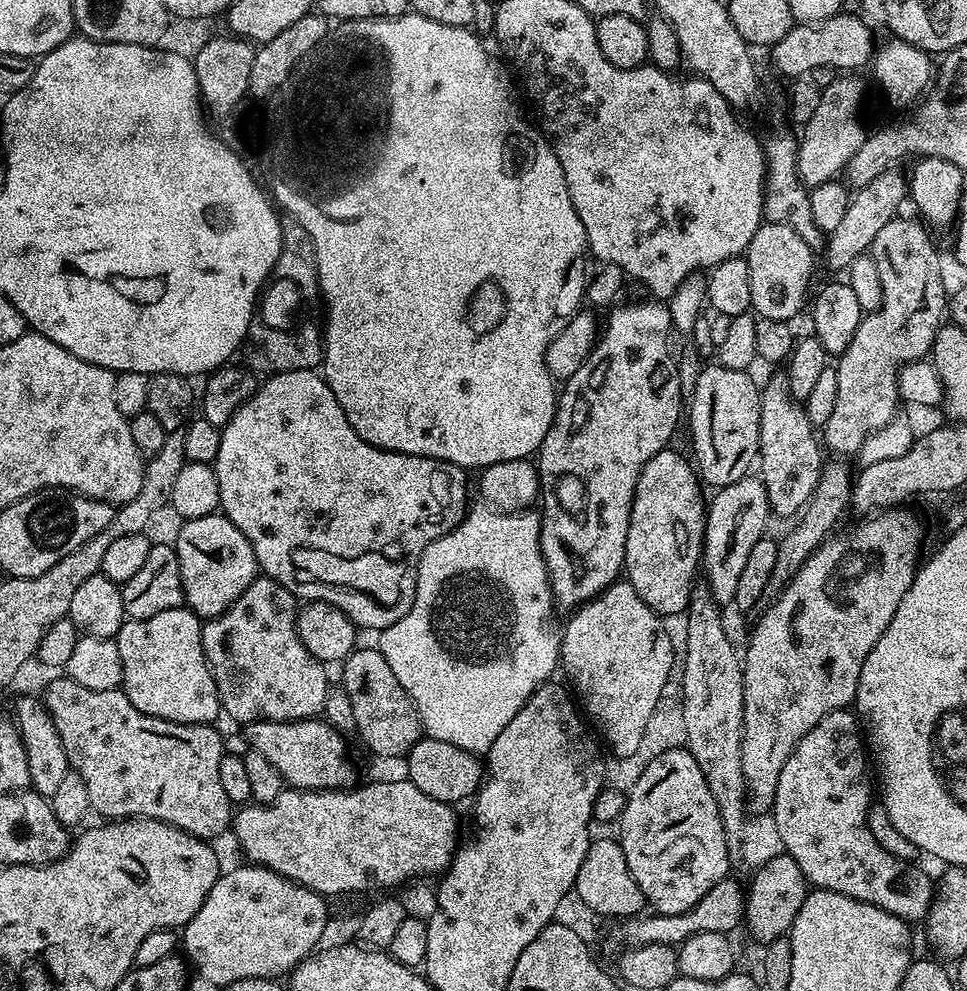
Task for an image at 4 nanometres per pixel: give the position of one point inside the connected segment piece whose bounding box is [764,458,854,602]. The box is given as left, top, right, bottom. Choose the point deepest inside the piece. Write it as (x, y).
(833, 493)

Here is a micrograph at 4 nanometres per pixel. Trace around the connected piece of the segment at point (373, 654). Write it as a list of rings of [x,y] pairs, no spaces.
[[[360,646],[342,661],[342,668],[342,687],[354,709],[355,731],[360,732],[361,742],[376,756],[407,757],[412,747],[425,735],[425,731],[410,694],[406,694],[394,670],[390,670],[390,662],[386,662],[379,647]]]

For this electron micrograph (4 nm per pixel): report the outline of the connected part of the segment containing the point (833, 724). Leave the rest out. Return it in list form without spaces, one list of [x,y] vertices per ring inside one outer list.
[[[839,708],[837,712],[822,718],[822,722],[814,726],[814,730],[800,739],[786,766],[782,766],[770,814],[777,823],[785,853],[794,858],[794,862],[798,862],[798,870],[802,870],[809,885],[846,894],[870,906],[878,906],[905,922],[923,921],[932,904],[933,881],[928,881],[928,876],[922,869],[912,868],[916,866],[909,866],[905,861],[894,858],[894,854],[886,854],[886,850],[882,850],[882,846],[874,842],[874,834],[870,834],[868,825],[868,809],[874,800],[874,780],[873,777],[872,780],[868,777],[867,759],[869,757],[862,739],[861,721],[855,711]]]

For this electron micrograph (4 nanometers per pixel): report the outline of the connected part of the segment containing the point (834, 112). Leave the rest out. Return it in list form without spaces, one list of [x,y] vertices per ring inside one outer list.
[[[841,75],[833,84],[823,88],[818,110],[810,114],[806,125],[808,137],[799,141],[800,179],[809,189],[817,188],[827,180],[837,179],[864,141],[866,129],[860,121],[860,107],[864,104],[864,84],[852,76],[855,75]]]

